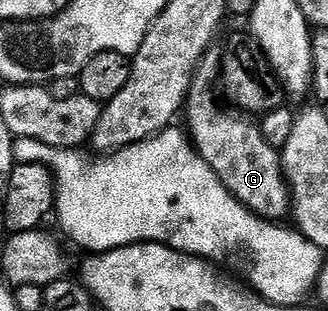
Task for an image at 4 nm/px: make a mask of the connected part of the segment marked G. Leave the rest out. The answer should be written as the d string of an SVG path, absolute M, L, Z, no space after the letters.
M210 51L197 64L183 110L184 128L194 149L231 191L233 198L267 221L280 222L291 213L289 187L281 171L281 155L263 139L260 124L240 111L217 102L221 79L220 52Z

